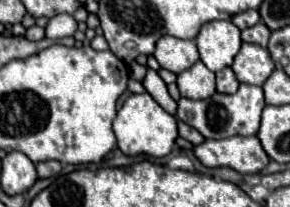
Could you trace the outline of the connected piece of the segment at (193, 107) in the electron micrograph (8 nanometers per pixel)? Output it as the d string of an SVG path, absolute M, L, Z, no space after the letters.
M241 83L237 93L233 93L233 95L215 93L213 97L203 99L203 101L179 99L177 119L195 127L205 139L225 139L225 137L233 137L233 135L255 135L259 131L263 107L265 107L263 89L249 85L249 83Z

